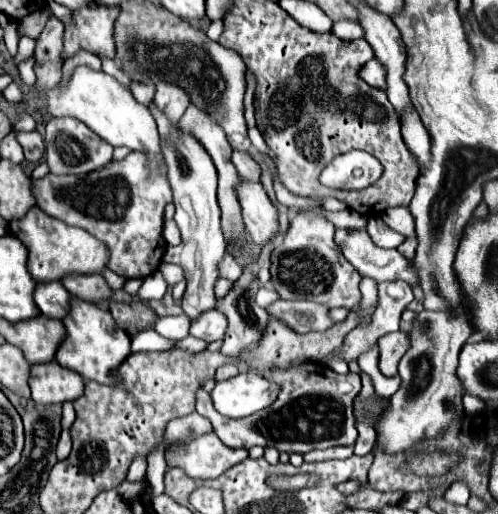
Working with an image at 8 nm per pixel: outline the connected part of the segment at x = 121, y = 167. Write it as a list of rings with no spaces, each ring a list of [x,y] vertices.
[[[130,152],[124,160],[110,162],[108,166],[102,166],[90,174],[68,176],[68,203],[66,203],[66,176],[48,174],[40,180],[34,180],[34,194],[36,194],[38,206],[46,214],[56,214],[60,210],[66,210],[68,206],[68,212],[62,212],[62,222],[84,228],[86,232],[102,240],[110,248],[112,272],[124,278],[146,278],[154,274],[162,262],[162,258],[152,258],[156,248],[160,246],[160,252],[156,254],[162,254],[166,250],[166,242],[162,238],[162,222],[164,222],[164,206],[172,202],[172,190],[168,184],[167,172],[168,168],[164,160],[160,170],[150,173],[150,170],[146,170],[146,158],[142,158],[142,154],[138,152]]]

